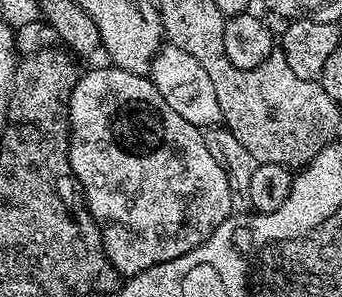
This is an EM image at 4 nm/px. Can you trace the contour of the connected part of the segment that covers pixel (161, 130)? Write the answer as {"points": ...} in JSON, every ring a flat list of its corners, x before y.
{"points":[[114,65,107,67,95,67,92,71,83,71,75,83,75,88,69,101,69,117,71,123,71,139,69,141,69,161,75,174,75,179,79,182,79,190,83,193,83,199,87,203,89,213,93,221,99,227,99,232,103,238,103,248,109,257,109,261,115,266,120,276,130,277,137,273,145,273,145,269,153,269,153,265,161,265,165,261,173,261,173,257,181,257,197,245,201,245,210,237,218,227,227,219,231,218,231,194,229,193,229,181,225,177,225,169,209,153,209,145,205,145,203,140,204,132,195,127,185,117,179,116,169,104,165,102,165,97,157,93,157,89,151,84,147,75,134,75,131,71,126,71]]}

